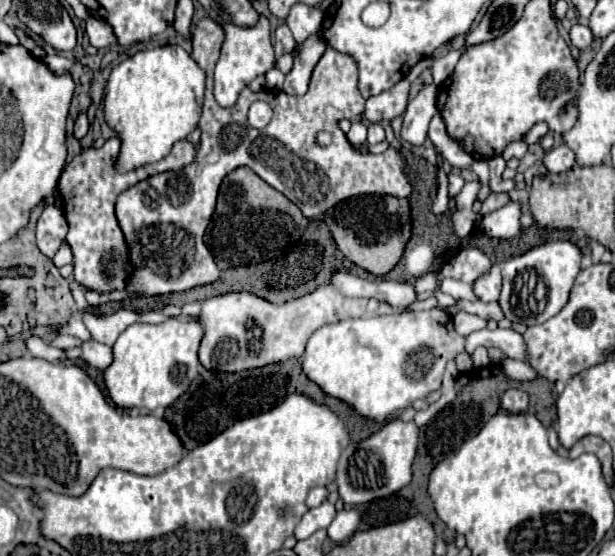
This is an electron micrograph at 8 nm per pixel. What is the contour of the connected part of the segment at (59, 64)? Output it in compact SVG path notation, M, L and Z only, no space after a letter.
M48 54L44 58L44 62L48 64L48 68L54 72L54 74L64 74L70 70L70 66L76 62L76 60L70 60L70 58L64 58L64 56L58 56L58 54Z

